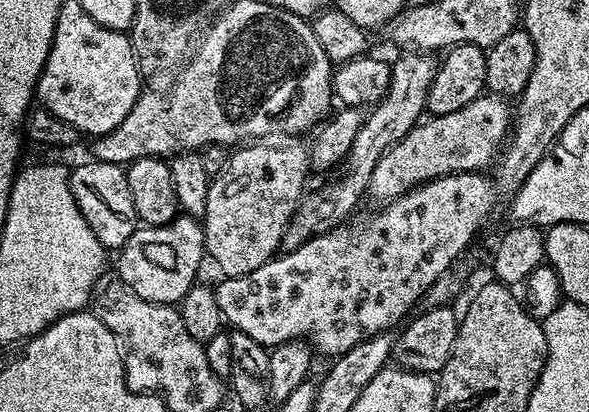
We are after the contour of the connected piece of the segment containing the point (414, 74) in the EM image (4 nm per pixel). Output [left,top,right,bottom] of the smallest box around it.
[280,50,437,250]

